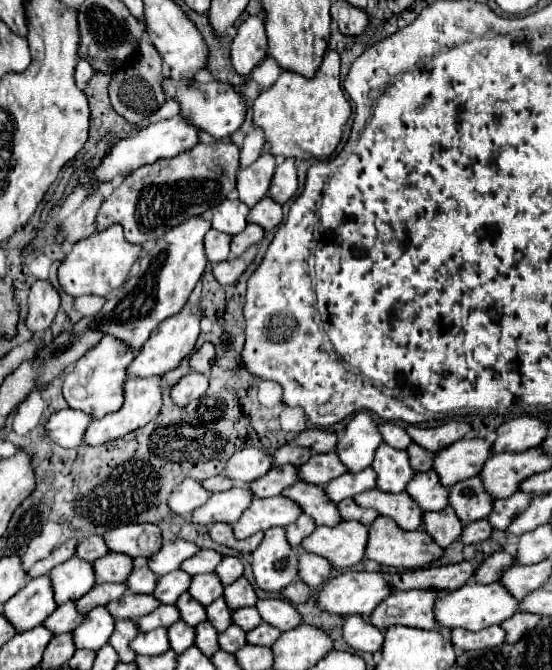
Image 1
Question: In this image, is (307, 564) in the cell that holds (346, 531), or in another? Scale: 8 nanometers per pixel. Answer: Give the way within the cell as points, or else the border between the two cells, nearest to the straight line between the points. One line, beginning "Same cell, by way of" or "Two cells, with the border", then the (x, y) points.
Two cells, with the border (302, 551), (306, 551), (310, 554), (318, 555), (322, 558), (325, 558), (330, 564), (332, 564), (333, 569), (335, 571)

